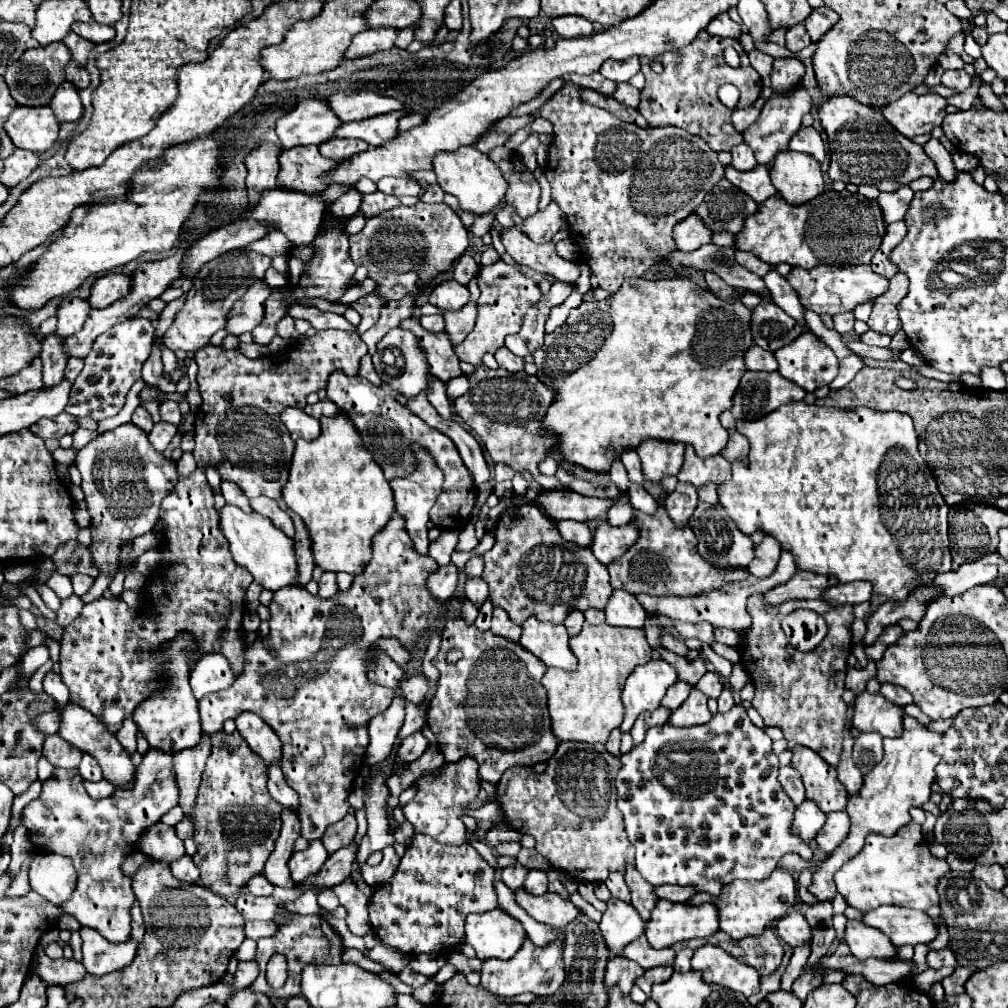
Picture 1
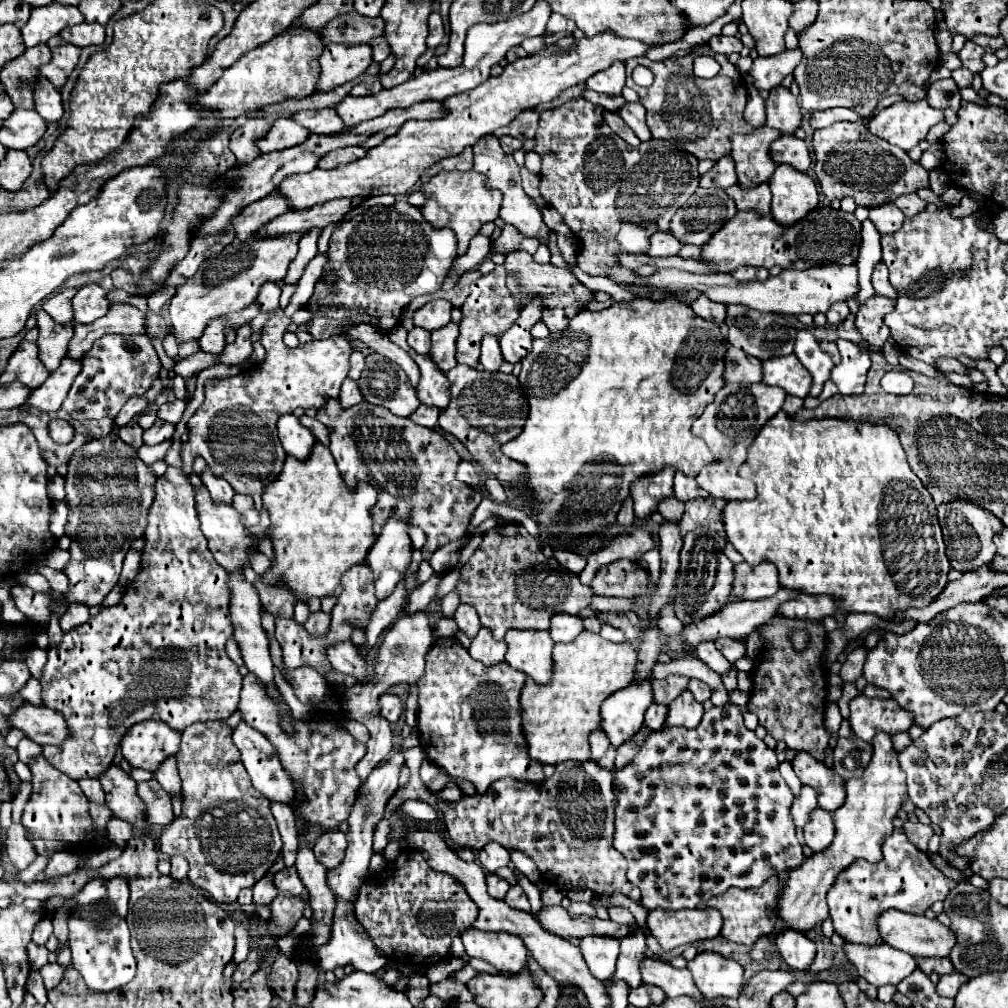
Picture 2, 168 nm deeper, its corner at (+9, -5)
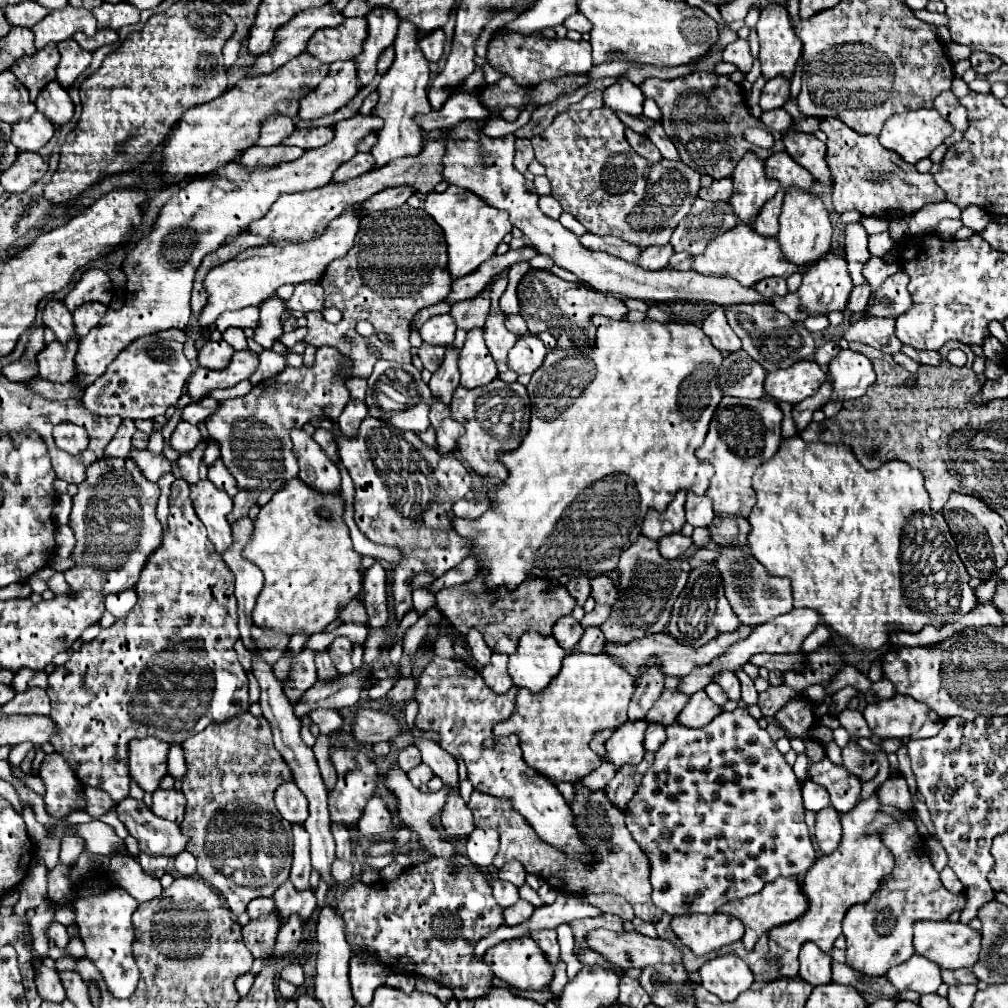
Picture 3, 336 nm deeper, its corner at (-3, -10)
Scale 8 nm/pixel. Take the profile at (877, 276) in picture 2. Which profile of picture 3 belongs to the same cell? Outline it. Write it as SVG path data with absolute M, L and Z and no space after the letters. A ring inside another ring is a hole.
M898 271L896 275L890 275L874 293L872 301L866 307L866 313L872 317L898 317L902 315L910 305L910 293L906 289L908 275L904 271Z

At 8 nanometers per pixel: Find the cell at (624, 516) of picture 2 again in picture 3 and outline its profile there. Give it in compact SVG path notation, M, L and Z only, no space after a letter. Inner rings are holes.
M640 535L638 541L620 555L618 577L616 577L618 595L620 597L638 597L638 605L630 603L628 599L618 599L612 605L612 613L610 613L608 621L604 621L604 625L600 627L606 641L628 643L634 639L642 639L646 635L666 631L666 625L668 625L668 619L672 613L672 605L688 581L688 575L682 569L678 569L680 563L682 563L682 559L672 559L672 561L664 559L658 553L656 543L644 535Z

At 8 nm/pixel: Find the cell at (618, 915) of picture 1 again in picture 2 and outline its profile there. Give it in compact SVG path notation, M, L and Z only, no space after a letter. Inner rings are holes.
M586 936L580 942L580 950L594 978L600 982L612 978L616 956L620 954L620 940L608 940L606 936Z

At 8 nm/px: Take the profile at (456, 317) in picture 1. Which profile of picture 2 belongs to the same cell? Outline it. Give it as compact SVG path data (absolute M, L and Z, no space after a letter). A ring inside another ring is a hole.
M450 322L444 328L438 328L436 332L432 332L430 356L434 358L438 368L444 370L444 372L448 372L448 370L456 366L454 350L456 350L456 336L458 334L460 334L458 322Z

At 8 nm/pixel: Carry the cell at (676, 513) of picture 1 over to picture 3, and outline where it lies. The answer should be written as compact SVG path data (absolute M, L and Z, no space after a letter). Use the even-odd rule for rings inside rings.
M650 665L650 669L644 671L640 685L636 687L630 707L628 707L628 721L640 721L646 717L648 709L658 701L664 689L664 675L660 673L658 665Z

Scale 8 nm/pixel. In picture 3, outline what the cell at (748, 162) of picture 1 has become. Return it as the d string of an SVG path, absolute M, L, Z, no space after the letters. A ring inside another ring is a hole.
M720 179L714 181L710 187L700 189L698 197L706 199L706 201L728 201L728 197L732 195L732 179Z

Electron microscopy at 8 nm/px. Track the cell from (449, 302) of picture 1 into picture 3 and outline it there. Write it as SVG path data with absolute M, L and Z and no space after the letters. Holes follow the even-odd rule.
M446 313L446 315L436 315L436 317L430 317L422 327L420 327L420 335L426 343L430 345L440 345L440 347L446 347L446 345L452 345L454 341L454 333L456 333L456 325L452 321L452 317Z

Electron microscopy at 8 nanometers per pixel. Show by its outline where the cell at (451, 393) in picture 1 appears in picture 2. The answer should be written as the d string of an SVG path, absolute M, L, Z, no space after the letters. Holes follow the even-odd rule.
M420 404L420 406L416 408L416 414L412 414L410 418L412 418L416 424L420 424L420 426L426 426L426 428L436 428L438 414L440 414L440 412L436 412L436 408L428 408L428 406Z

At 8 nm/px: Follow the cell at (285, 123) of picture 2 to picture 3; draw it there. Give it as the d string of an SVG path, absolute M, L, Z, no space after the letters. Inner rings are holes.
M254 145L240 157L240 165L244 165L244 167L272 167L272 165L294 161L302 153L304 151L296 149L296 147L284 147L284 145L260 147L260 145Z

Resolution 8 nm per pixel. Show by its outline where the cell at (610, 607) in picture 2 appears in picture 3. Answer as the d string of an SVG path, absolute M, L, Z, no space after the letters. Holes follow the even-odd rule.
M596 605L596 609L592 613L586 613L582 617L580 625L584 629L588 629L588 627L600 627L608 619L608 615L610 615L610 607L608 605Z

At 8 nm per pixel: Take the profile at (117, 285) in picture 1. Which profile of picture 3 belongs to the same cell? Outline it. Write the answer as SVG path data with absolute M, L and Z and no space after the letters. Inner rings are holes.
M88 303L88 305L82 305L80 309L76 309L72 313L76 337L84 337L84 333L88 333L92 327L96 327L96 323L100 323L100 319L104 317L106 311L108 311L108 307L102 303Z

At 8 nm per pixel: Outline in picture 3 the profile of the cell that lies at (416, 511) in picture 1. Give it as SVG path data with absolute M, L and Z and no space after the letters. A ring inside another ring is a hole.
M374 563L364 571L362 603L368 613L368 627L384 627L388 623L388 595L386 595L386 571L380 563Z

